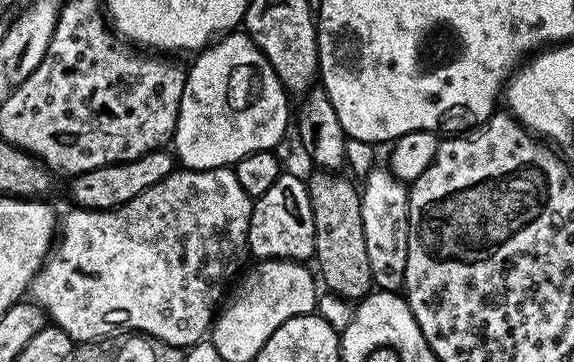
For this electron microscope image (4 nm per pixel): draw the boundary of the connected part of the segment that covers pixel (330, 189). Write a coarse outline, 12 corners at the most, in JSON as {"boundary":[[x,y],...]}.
{"boundary":[[339,171],[307,177],[323,287],[373,291],[361,189]]}

